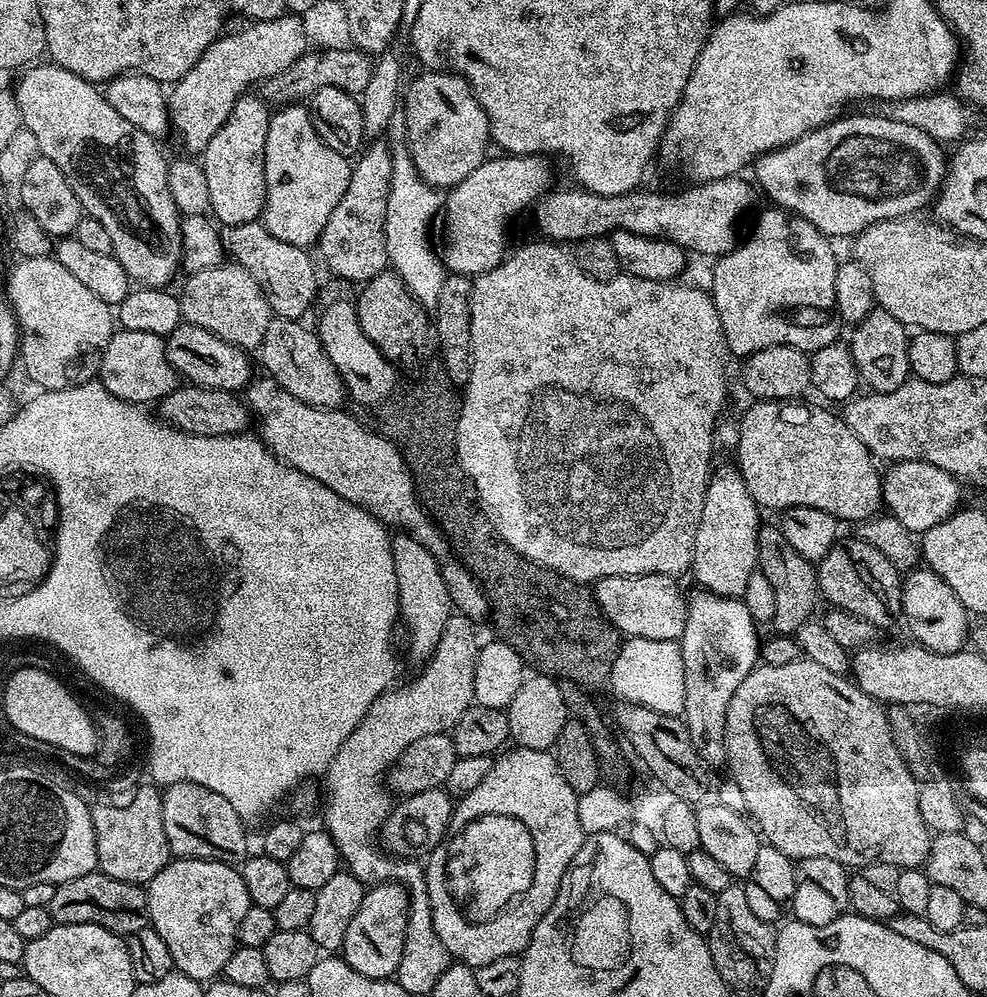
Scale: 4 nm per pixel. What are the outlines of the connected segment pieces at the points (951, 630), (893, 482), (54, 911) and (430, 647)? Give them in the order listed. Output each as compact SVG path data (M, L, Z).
M920 566L903 577L900 603L903 619L908 619L911 639L915 643L938 654L959 652L965 647L964 639L970 636L970 614L962 602L958 602L954 590L950 590L950 586L946 586L946 582L942 582L931 568Z
M897 460L889 468L882 476L882 504L908 532L923 534L961 507L961 481L946 470L921 460Z
M99 870L56 885L54 898L50 898L46 907L53 924L93 924L125 938L150 924L147 891L141 885L110 878Z
M407 534L393 535L391 542L394 574L398 574L399 619L408 627L408 656L426 662L438 646L449 616L453 615L452 599L440 573L441 563L429 548Z

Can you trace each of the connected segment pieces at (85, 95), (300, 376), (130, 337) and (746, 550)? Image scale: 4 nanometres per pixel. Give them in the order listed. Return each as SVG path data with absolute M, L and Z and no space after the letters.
M45 64L31 65L16 84L14 99L23 127L30 129L38 138L39 155L50 158L50 162L62 170L81 209L87 215L98 218L98 222L102 222L102 227L110 233L112 255L122 262L126 274L140 286L163 288L171 285L172 275L182 268L182 217L166 186L169 161L164 160L163 150L156 145L159 144L157 137L138 130L134 122L126 122L126 118L122 118L122 114L118 114L118 110L105 100L103 91L93 81L83 80L65 68Z
M273 318L266 326L266 334L258 349L263 371L271 376L281 388L294 398L315 408L339 409L345 403L346 391L342 377L335 368L326 350L320 345L320 337L311 327L303 328L300 320Z
M116 330L113 331L108 345L104 347L104 353L100 356L99 383L104 389L117 396L120 400L128 400L131 404L148 406L148 403L159 402L166 394L170 394L178 387L178 373L168 361L165 337L158 334L142 334L142 330Z
M739 467L720 468L711 473L708 478L708 488L704 491L704 513L696 527L694 562L690 567L690 576L697 580L699 587L716 596L743 597L746 581L750 574L757 571L760 555L758 554L758 534L762 527L756 499L746 490L746 482L740 477Z

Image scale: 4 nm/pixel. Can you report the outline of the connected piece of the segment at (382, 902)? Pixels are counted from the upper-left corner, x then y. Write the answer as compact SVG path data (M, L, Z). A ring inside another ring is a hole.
M389 882L386 884L371 885L365 891L362 898L362 906L358 906L358 914L350 922L346 929L346 938L342 949L342 958L358 974L366 974L366 978L378 978L386 980L395 977L398 970L398 962L402 962L402 946L406 934L406 922L408 921L408 890L403 884Z

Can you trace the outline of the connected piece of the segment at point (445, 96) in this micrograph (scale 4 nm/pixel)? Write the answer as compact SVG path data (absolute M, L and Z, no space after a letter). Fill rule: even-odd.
M424 70L421 73L412 85L409 88L407 85L402 92L406 147L412 156L418 174L427 184L441 190L451 190L455 184L462 182L462 178L466 178L466 174L478 170L480 163L485 160L484 155L490 141L486 110L482 110L471 86L462 76L457 76L454 72L433 72L431 70Z

